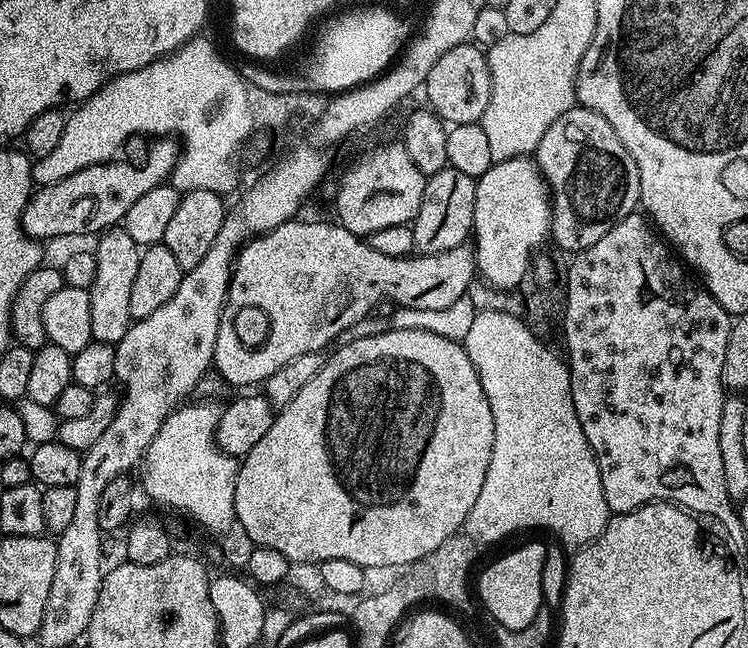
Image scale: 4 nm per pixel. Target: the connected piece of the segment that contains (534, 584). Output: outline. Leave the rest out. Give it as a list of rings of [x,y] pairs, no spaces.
[[[524,544],[500,556],[480,576],[479,603],[499,627],[522,630],[534,622],[534,614],[545,607],[542,592],[542,568],[546,561],[548,544]]]

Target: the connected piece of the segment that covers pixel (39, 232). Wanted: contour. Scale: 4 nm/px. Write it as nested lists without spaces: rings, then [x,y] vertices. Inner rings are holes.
[[[160,138],[141,164],[95,164],[70,174],[57,184],[45,184],[29,200],[22,214],[24,233],[37,242],[60,240],[63,236],[92,236],[115,229],[124,215],[144,194],[150,194],[171,177],[182,160],[182,148],[175,139]]]

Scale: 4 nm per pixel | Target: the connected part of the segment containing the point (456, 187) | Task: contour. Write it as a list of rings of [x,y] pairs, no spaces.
[[[443,168],[438,174],[427,177],[422,194],[422,206],[410,227],[416,243],[415,251],[425,256],[449,252],[472,236],[476,180],[462,174],[462,170]]]

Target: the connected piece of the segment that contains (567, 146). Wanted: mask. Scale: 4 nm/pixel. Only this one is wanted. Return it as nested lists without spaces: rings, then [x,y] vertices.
[[[572,107],[538,142],[534,163],[544,177],[552,201],[551,239],[567,254],[585,252],[602,234],[637,211],[640,203],[638,166],[610,122],[594,110]]]

